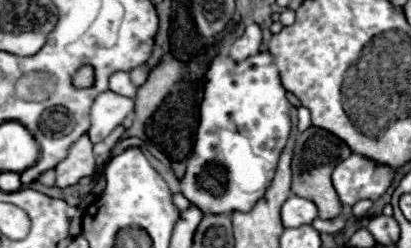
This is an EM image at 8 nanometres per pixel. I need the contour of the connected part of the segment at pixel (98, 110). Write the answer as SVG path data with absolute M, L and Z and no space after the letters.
M112 90L102 92L94 104L92 104L92 112L90 112L90 120L92 126L88 130L88 136L92 140L92 144L104 140L116 126L120 126L126 116L130 116L134 112L134 100L114 94Z

